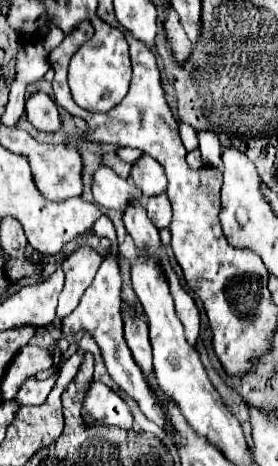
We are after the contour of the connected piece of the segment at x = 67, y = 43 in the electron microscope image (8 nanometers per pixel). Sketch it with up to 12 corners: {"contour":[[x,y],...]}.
{"contour":[[81,21],[49,53],[55,69],[53,89],[69,89],[67,65],[93,35],[91,21]]}

